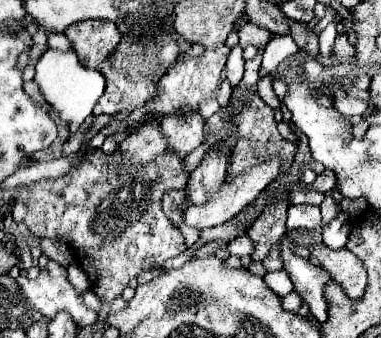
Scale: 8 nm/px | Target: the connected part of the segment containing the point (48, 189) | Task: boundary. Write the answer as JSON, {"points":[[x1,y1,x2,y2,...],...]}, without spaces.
{"points":[[94,150,90,158,86,156,74,170,70,170,60,184,58,180,40,180,32,188,24,188,18,192,16,200,28,202,28,214,24,218,26,226,32,234,40,238,58,238,64,236,68,244,74,248,80,268,88,274,92,290,102,302,110,302,122,294,132,278,136,278,146,268,160,268,168,258,174,258,186,250,184,236,180,230,164,216,162,212,162,196,172,188,186,188,188,172,184,170,184,162,176,158,170,150,156,156,150,164,140,168,122,168,118,176,106,180,106,162,112,160,112,154,104,154,102,150]]}

